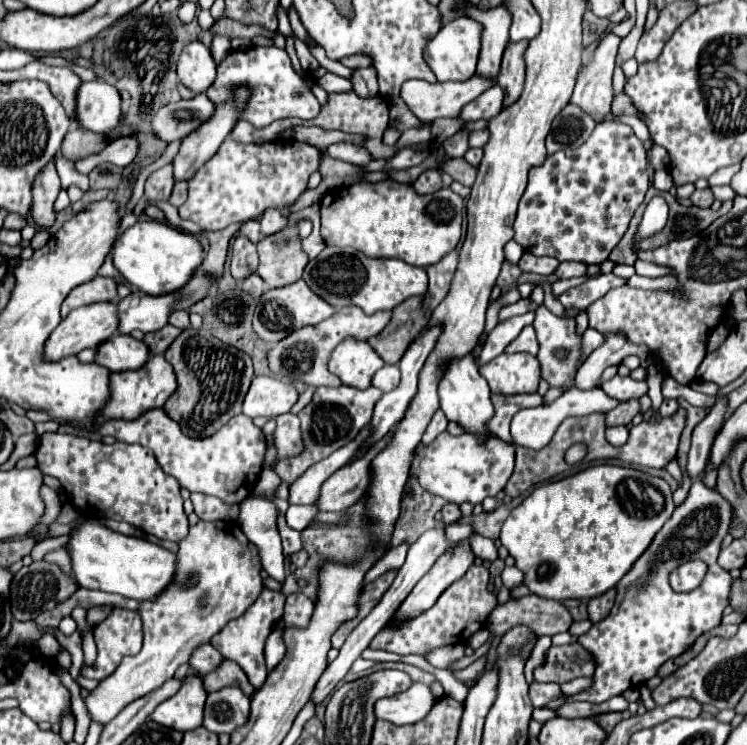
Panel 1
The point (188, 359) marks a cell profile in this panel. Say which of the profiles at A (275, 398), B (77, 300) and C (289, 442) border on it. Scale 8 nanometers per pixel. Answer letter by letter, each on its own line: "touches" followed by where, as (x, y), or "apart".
A: touches (246, 393)
B: apart
C: apart

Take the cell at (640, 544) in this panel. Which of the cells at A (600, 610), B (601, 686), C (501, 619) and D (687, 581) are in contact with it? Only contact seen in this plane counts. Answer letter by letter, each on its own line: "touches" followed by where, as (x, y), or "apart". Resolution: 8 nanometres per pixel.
A: touches (600, 594)
B: touches (646, 548)
C: touches (546, 597)
D: apart

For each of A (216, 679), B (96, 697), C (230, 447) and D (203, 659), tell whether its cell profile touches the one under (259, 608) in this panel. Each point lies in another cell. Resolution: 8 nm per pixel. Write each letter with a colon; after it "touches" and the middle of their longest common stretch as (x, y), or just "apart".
A: touches (243, 670)
B: touches (238, 616)
C: apart
D: touches (217, 650)

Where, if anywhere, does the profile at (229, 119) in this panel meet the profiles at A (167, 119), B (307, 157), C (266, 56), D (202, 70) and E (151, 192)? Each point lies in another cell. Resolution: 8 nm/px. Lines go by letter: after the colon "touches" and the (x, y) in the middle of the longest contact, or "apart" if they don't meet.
A: touches (201, 123)
B: touches (207, 161)
C: touches (233, 99)
D: apart
E: touches (172, 173)

